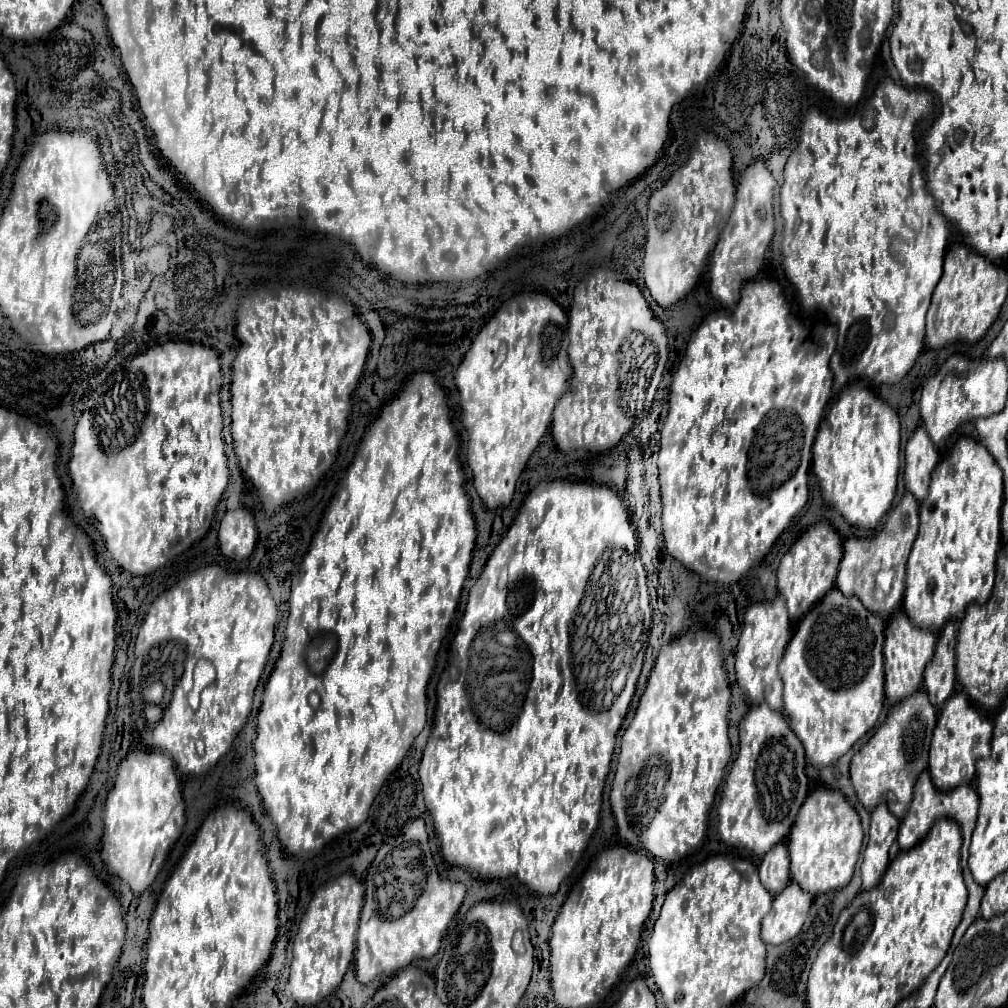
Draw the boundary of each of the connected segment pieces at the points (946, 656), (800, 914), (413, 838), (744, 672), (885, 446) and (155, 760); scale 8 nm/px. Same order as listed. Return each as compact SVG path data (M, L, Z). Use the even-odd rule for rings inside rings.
M947 623L939 633L935 657L925 669L923 687L935 707L941 707L955 691L955 637L953 623Z
M791 881L775 899L769 915L763 919L761 937L765 943L779 945L793 939L809 913L813 897L807 895L795 881Z
M421 819L413 821L401 837L381 847L381 853L377 853L377 861L371 863L365 875L365 905L357 937L359 947L355 953L355 973L361 983L371 983L381 973L393 975L399 969L407 967L413 959L431 959L439 951L441 939L465 897L465 885L451 879L443 879L437 873L429 851L425 823Z
M781 595L775 597L775 601L771 603L753 605L747 611L743 633L741 633L739 647L737 647L735 671L737 671L737 683L743 685L753 705L759 705L765 701L775 711L783 709L783 679L779 675L779 661L793 635L791 631L793 631L791 619L789 619L789 613L787 613L787 607Z
M847 385L839 399L831 401L827 417L823 419L815 445L813 445L813 471L819 479L825 505L833 507L849 525L861 529L875 529L883 515L891 509L897 493L897 477L901 467L901 425L899 415L863 385Z
M155 749L127 755L119 767L115 785L107 795L103 821L101 859L107 873L125 881L135 895L143 895L159 875L173 843L181 837L185 827L185 801L173 759Z

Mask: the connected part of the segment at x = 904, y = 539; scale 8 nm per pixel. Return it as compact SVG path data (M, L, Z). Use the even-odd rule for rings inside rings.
M905 493L899 505L889 513L889 519L885 527L875 533L869 539L857 539L851 537L843 543L843 559L839 565L839 575L837 575L837 589L843 591L845 595L855 595L863 601L867 609L873 613L879 613L881 619L891 619L895 613L901 611L903 603L903 593L905 593L905 565L909 551L913 547L915 535L919 531L919 503L911 493ZM879 571L893 571L893 583L887 595L877 593L875 595L875 579Z

